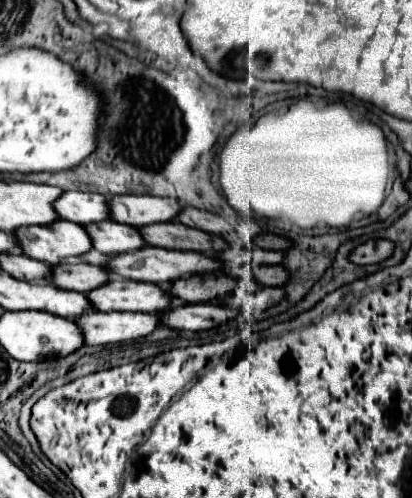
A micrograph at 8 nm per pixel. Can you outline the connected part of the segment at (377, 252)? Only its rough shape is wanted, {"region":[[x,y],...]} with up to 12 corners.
{"region":[[369,239],[349,253],[355,265],[381,263],[393,253],[387,239]]}

